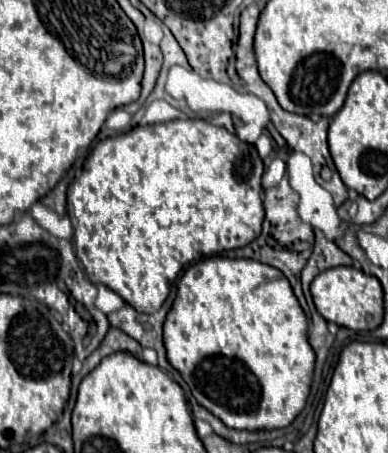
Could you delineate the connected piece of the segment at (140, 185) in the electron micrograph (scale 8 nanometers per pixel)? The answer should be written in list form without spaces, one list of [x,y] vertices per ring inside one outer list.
[[[174,119],[174,121],[166,121],[166,123],[156,123],[156,125],[138,125],[138,127],[130,129],[128,133],[108,137],[92,149],[92,153],[88,155],[88,159],[84,163],[82,174],[69,186],[67,191],[66,208],[72,227],[74,227],[72,245],[76,245],[76,257],[84,265],[84,269],[94,285],[110,287],[128,305],[132,305],[140,313],[154,313],[162,307],[162,303],[170,295],[172,283],[176,281],[176,277],[188,263],[198,261],[208,255],[244,247],[258,237],[258,233],[262,231],[262,221],[264,221],[262,185],[260,185],[262,171],[264,171],[264,163],[262,163],[262,159],[258,159],[258,151],[254,149],[254,145],[240,141],[234,133],[226,131],[224,127],[216,127],[204,119]]]

